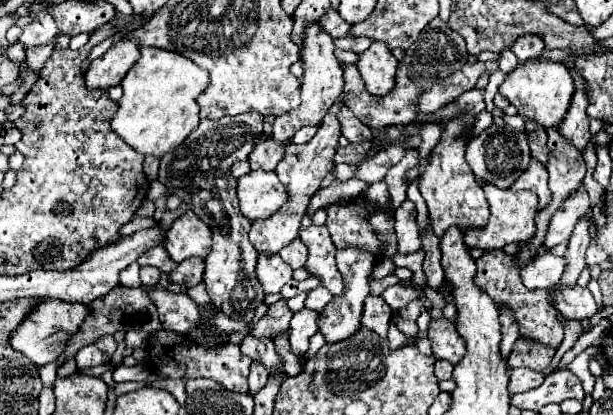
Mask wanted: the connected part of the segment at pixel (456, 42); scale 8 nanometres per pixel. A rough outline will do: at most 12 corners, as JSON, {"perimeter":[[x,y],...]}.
{"perimeter":[[438,16],[372,96],[344,68],[348,108],[368,128],[406,126],[418,96],[466,64],[464,38]]}

